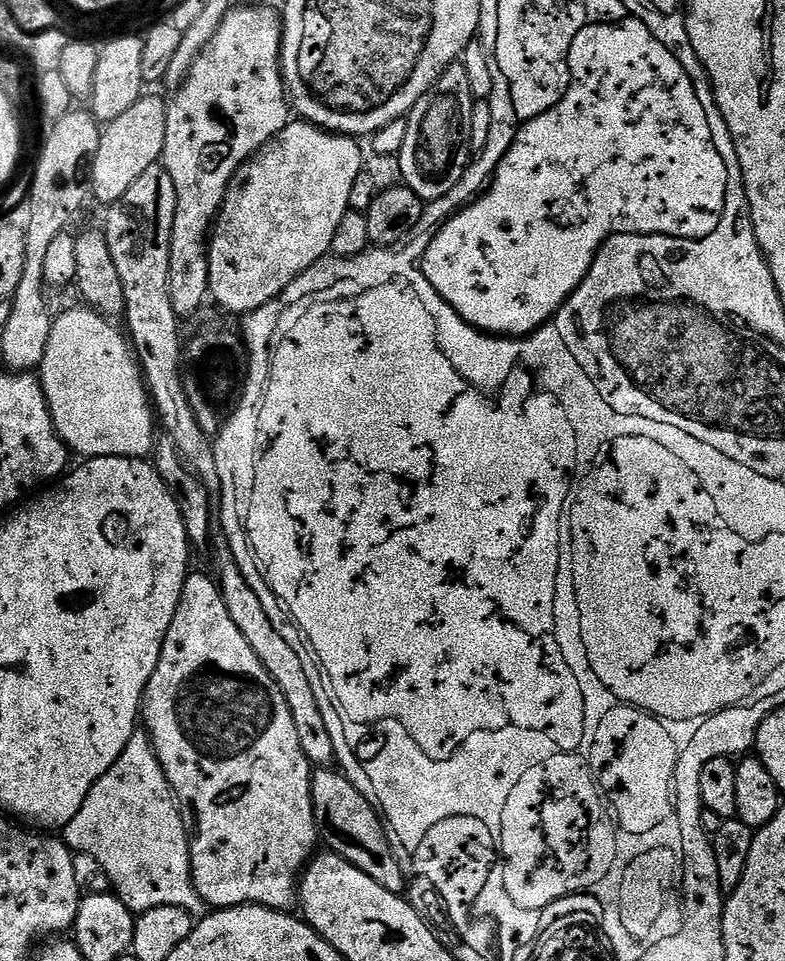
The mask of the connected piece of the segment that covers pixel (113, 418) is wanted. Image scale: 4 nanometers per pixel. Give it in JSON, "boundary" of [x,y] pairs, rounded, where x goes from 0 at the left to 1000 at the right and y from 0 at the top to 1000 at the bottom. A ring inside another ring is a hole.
{"boundary":[[[112,318],[101,319],[68,332],[64,356],[48,384],[48,394],[56,403],[56,413],[61,415],[71,450],[102,477],[164,475],[176,479],[192,476],[201,457],[201,437],[164,351],[154,342],[153,347],[139,330],[127,328]]]}

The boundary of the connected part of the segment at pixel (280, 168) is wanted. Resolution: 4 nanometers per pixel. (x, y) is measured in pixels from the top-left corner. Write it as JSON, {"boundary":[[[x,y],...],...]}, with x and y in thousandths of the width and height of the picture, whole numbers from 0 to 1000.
{"boundary":[[[373,124],[343,150],[320,162],[290,190],[285,213],[265,252],[269,311],[290,325],[315,327],[354,310],[395,277],[423,260],[425,243],[443,222],[451,185],[466,175],[466,158],[447,142],[419,137],[392,125]]]}

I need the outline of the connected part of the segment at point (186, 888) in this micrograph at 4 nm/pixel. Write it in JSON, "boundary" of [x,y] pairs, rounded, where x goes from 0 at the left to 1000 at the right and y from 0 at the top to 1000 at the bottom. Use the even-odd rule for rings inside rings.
{"boundary":[[[176,760],[161,772],[161,780],[125,810],[125,814],[110,826],[110,835],[104,835],[104,843],[94,847],[94,851],[79,863],[79,873],[93,888],[103,892],[113,891],[122,895],[122,899],[138,911],[144,920],[145,931],[169,949],[180,951],[196,947],[197,944],[229,944],[237,951],[245,953],[246,958],[261,957],[266,951],[266,944],[252,930],[245,917],[245,879],[242,877],[241,858],[234,858],[236,846],[232,844],[224,827],[219,825],[217,814],[206,801],[199,788],[199,781],[187,761]]]}

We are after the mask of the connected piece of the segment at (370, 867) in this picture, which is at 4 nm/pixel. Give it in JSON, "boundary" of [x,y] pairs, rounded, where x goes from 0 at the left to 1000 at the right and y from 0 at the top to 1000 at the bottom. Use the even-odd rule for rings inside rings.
{"boundary":[[[423,797],[404,798],[397,804],[397,834],[403,836],[406,869],[411,877],[413,874],[418,877],[414,879],[422,886],[428,887],[441,897],[456,901],[461,909],[471,909],[471,914],[476,914],[482,922],[492,922],[492,926],[498,928],[516,927],[516,900],[494,875],[494,865],[489,862],[489,854],[485,853],[479,838],[457,824],[437,802]]]}

